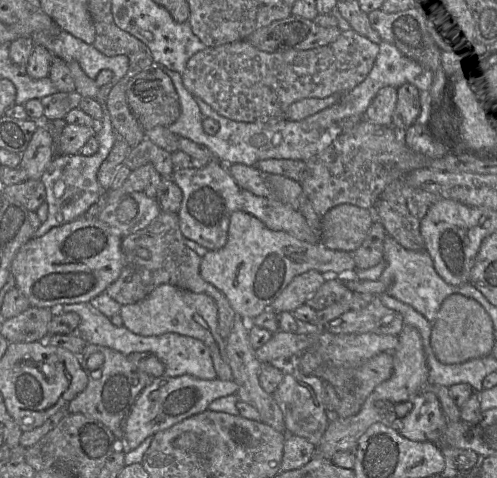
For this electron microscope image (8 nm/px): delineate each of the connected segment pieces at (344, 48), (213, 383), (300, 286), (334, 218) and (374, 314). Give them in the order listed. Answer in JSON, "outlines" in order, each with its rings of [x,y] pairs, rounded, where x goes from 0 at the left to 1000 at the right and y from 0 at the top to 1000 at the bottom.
{"outlines":[[[[710,61],[688,65],[668,90],[622,105],[531,109],[495,84],[471,86],[435,98],[414,98],[376,130],[366,167],[378,190],[416,213],[443,241],[479,255],[543,255],[573,249],[577,228],[616,205],[656,205],[674,195],[702,192],[744,153],[763,111],[763,92]]],[[[384,785],[306,791],[268,843],[252,887],[252,918],[262,941],[276,937],[294,916],[334,900],[366,879],[419,856],[433,835],[473,824],[471,795],[410,795]]],[[[636,565],[598,575],[545,638],[551,653],[590,653],[632,615],[654,590],[658,577]]],[[[700,425],[678,429],[648,454],[648,506],[662,521],[710,527],[728,513],[751,467],[740,435]]],[[[761,621],[734,644],[702,649],[656,680],[658,692],[674,699],[753,697],[801,705],[811,684],[809,661],[779,644]]]]}

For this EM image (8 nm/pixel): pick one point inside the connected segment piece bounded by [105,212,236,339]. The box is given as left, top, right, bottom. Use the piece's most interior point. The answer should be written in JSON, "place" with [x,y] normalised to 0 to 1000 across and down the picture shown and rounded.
{"place":[316,531]}

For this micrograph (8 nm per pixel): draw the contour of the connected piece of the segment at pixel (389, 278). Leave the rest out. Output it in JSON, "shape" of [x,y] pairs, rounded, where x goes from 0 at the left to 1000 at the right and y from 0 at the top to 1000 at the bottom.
{"shape":[[[781,490],[773,498],[773,525],[769,546],[775,552],[775,563],[767,569],[763,582],[767,579],[771,588],[783,590],[785,598],[779,603],[777,613],[813,634],[827,638],[867,676],[875,669],[877,659],[893,628],[911,615],[928,613],[926,617],[962,630],[950,617],[934,617],[934,613],[928,611],[928,596],[911,598],[901,594],[875,565],[871,546],[857,525],[817,521]]]}

